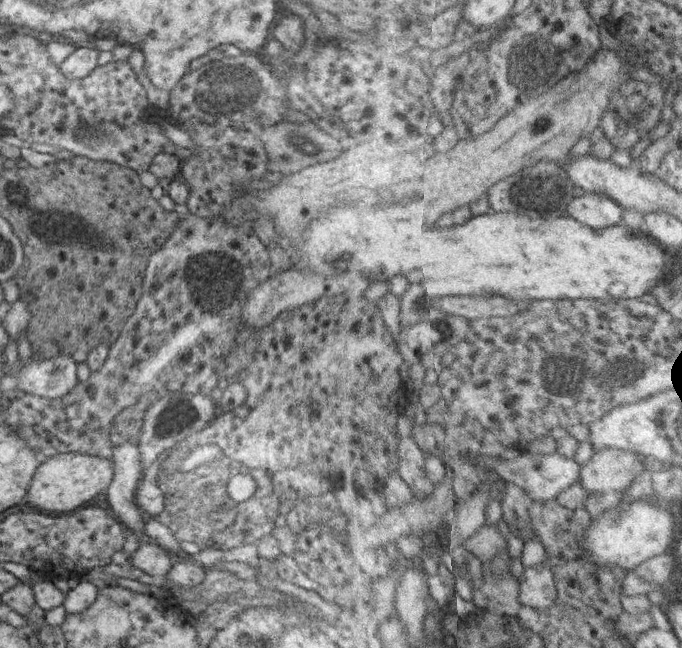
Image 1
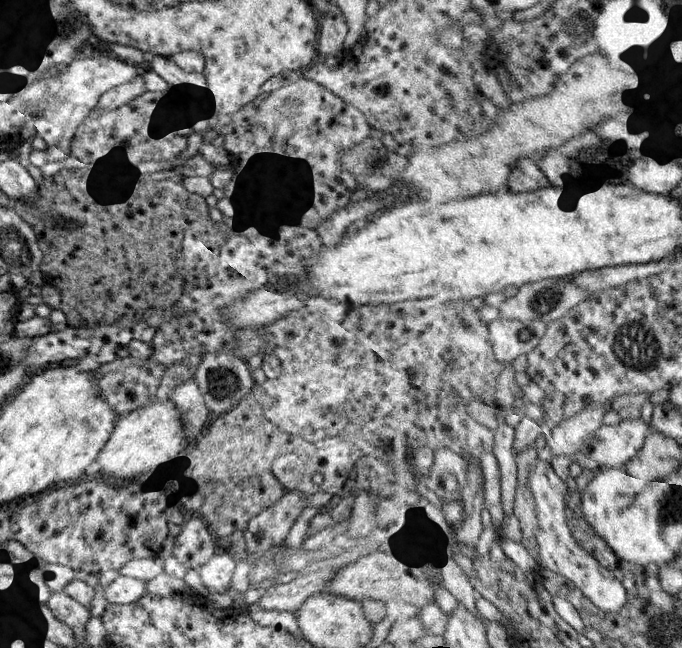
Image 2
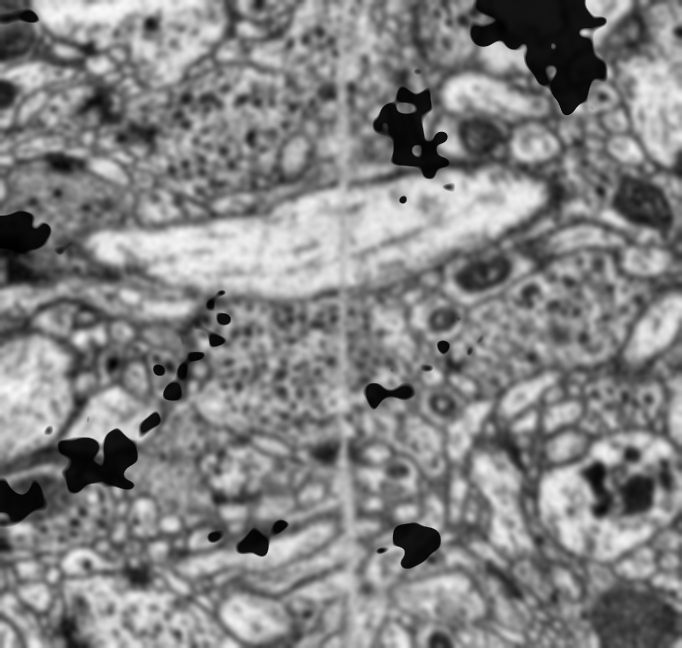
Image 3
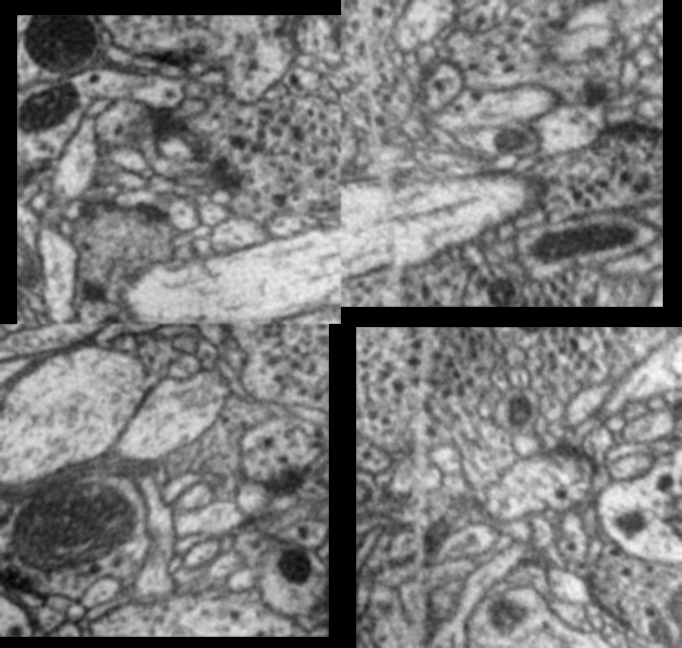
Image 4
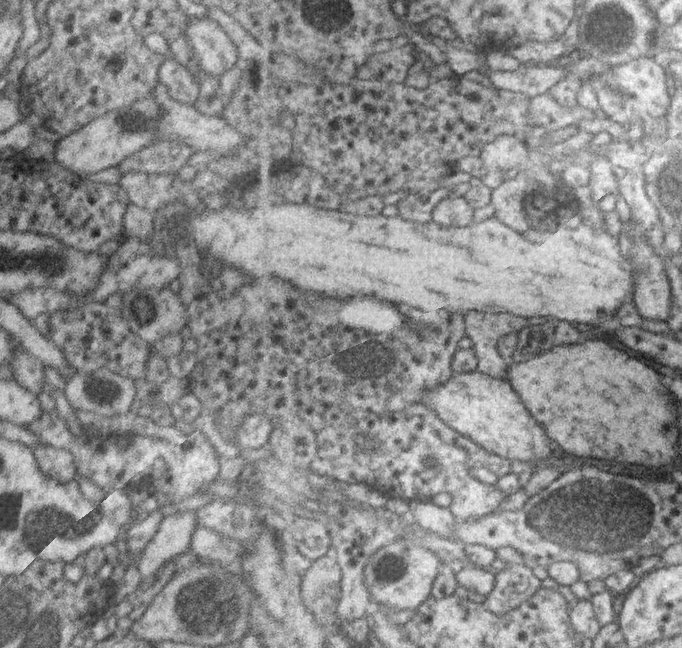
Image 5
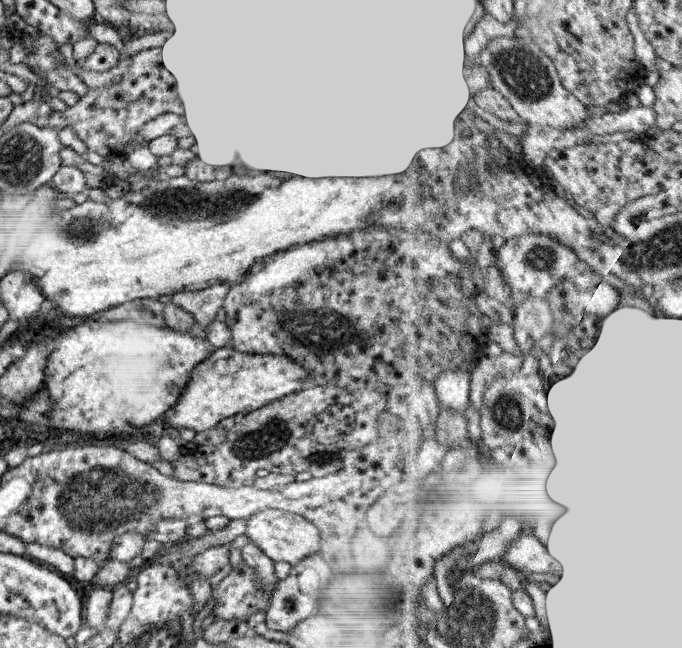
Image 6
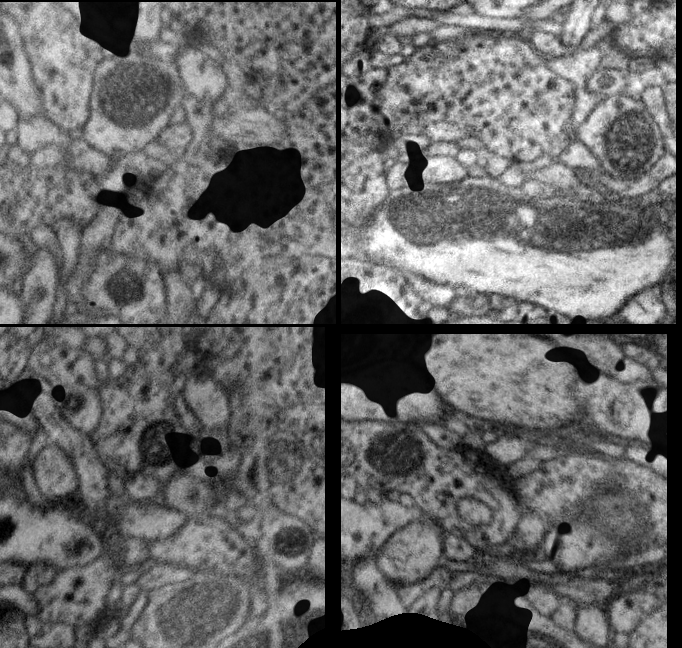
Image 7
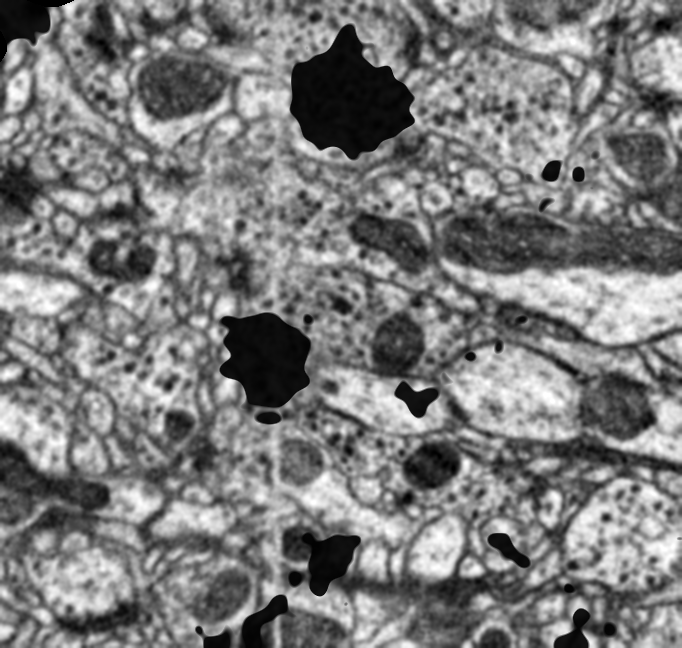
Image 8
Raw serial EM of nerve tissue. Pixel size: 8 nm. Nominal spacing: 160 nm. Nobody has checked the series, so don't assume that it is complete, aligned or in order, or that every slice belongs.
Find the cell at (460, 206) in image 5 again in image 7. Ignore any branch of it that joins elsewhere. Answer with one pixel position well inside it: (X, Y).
(432, 170)

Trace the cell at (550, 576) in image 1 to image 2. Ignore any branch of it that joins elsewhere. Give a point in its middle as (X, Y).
(557, 550)

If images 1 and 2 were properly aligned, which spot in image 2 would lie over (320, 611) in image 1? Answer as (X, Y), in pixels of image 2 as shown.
(360, 585)

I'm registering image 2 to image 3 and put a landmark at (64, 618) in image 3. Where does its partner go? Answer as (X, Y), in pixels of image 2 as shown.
(111, 643)

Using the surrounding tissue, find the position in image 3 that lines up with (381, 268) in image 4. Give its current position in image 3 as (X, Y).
(330, 290)

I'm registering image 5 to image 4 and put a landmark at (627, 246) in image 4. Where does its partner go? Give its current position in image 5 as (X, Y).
(17, 275)

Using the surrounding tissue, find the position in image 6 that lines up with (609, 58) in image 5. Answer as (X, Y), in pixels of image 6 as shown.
(70, 27)

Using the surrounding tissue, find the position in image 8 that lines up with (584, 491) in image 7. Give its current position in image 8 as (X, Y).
(599, 510)

